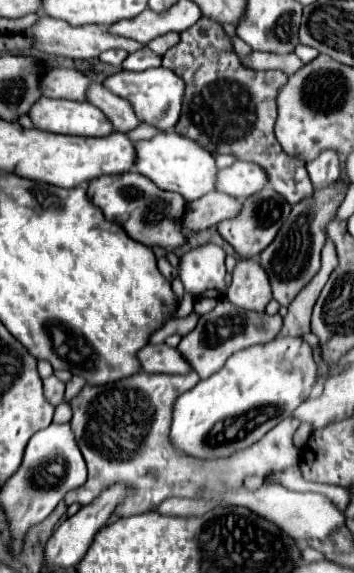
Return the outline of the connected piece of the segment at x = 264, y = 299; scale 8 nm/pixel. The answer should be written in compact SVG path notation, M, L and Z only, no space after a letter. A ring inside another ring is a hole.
M248 258L236 264L226 296L238 308L264 312L266 304L272 300L272 292L266 270L258 264L258 260Z

